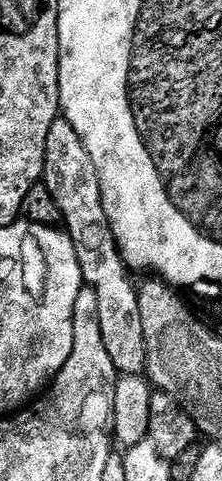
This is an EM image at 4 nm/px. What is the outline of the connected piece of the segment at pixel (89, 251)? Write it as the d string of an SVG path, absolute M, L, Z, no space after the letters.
M56 118L53 128L49 128L49 140L45 144L45 164L43 165L42 181L47 182L47 190L63 217L62 225L65 233L73 240L73 248L77 252L79 267L83 273L83 281L97 296L97 310L100 317L102 343L105 344L106 354L113 362L118 375L138 376L146 371L147 353L145 352L144 333L141 325L141 310L139 291L136 283L131 283L132 275L129 267L119 255L119 246L115 243L115 237L111 231L111 221L105 216L103 207L103 193L99 187L97 168L93 168L93 160L89 152L85 152L85 144L77 132L73 132L73 124L69 124L66 118Z

